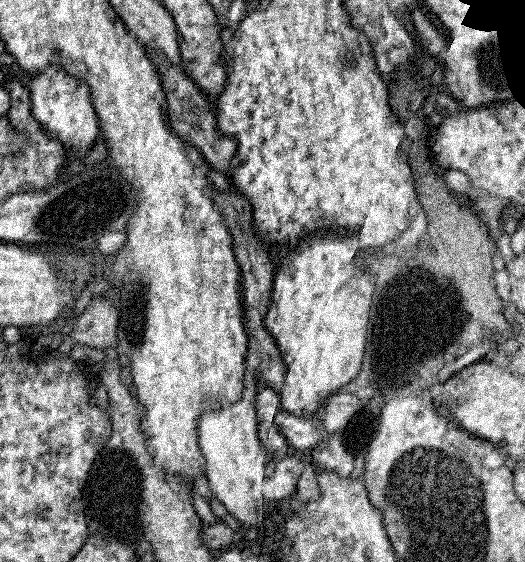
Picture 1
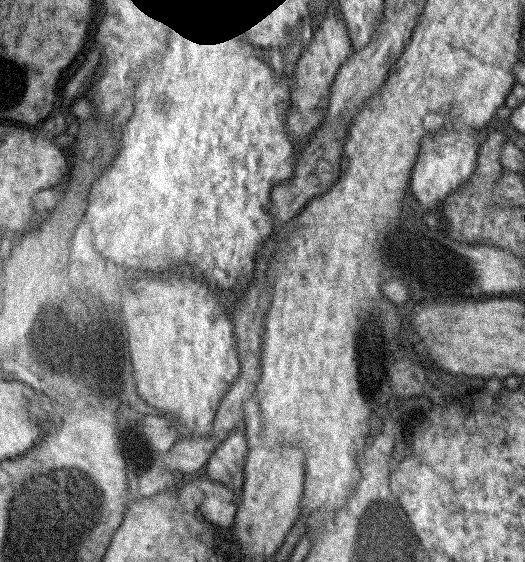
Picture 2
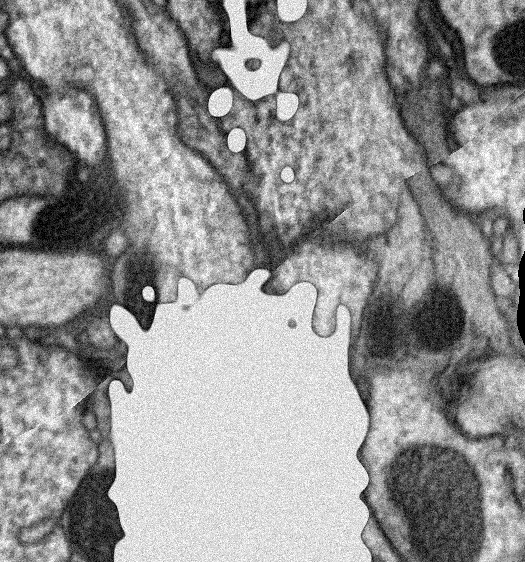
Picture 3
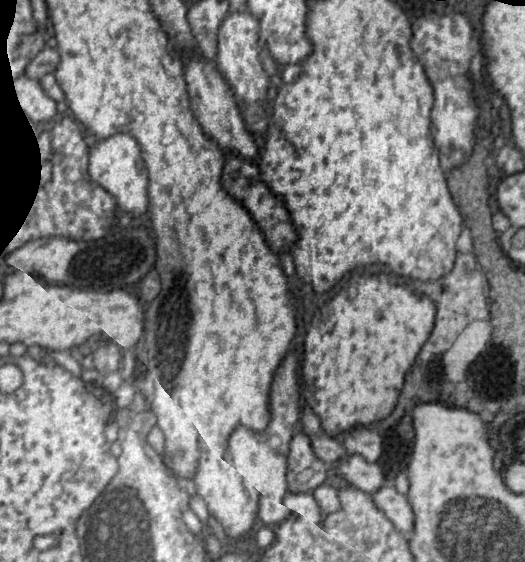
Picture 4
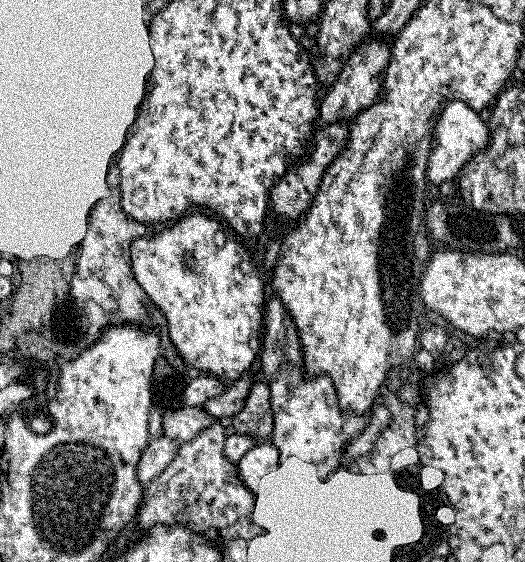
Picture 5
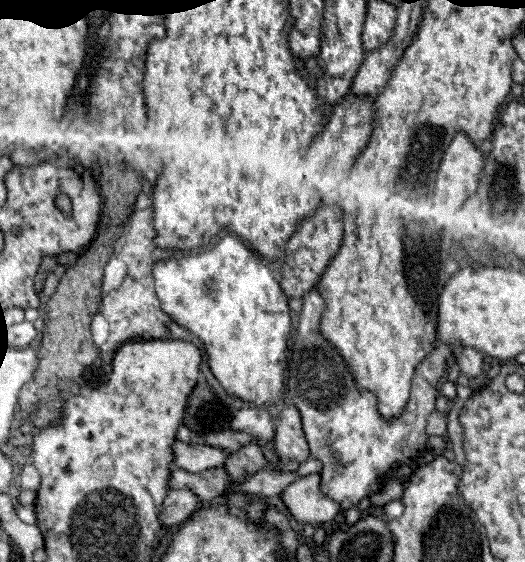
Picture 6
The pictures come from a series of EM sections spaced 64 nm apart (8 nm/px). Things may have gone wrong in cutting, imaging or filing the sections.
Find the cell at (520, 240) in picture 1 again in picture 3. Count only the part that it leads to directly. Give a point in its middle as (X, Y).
(509, 250)

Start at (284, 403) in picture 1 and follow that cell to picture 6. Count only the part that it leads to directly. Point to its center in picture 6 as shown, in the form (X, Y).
(230, 300)

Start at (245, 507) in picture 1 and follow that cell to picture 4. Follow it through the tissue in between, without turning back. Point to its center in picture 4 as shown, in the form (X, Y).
(255, 464)

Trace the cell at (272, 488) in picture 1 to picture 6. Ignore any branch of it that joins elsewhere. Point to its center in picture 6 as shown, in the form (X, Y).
(303, 497)

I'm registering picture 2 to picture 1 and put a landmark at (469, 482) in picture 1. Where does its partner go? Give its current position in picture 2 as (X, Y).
(23, 501)

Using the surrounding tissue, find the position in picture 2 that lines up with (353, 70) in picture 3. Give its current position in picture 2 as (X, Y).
(164, 112)

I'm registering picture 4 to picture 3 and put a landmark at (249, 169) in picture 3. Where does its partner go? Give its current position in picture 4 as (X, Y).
(288, 222)

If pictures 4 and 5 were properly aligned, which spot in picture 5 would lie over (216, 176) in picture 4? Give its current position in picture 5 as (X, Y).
(361, 135)

